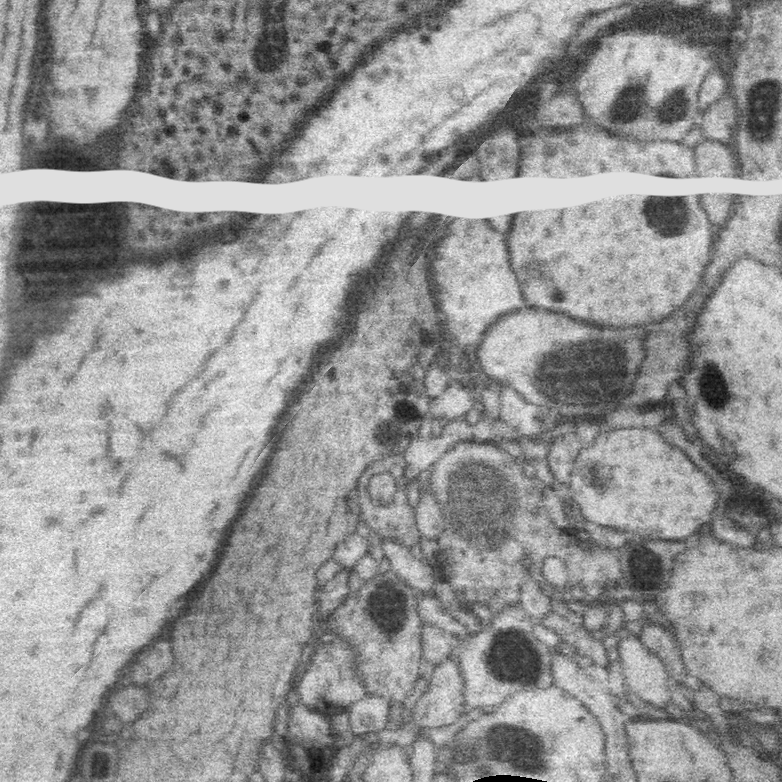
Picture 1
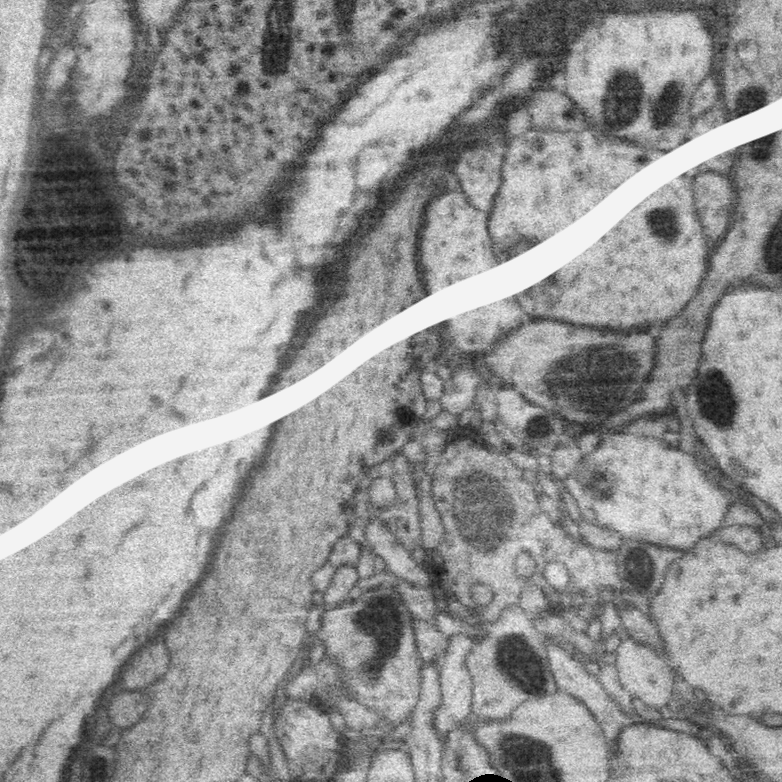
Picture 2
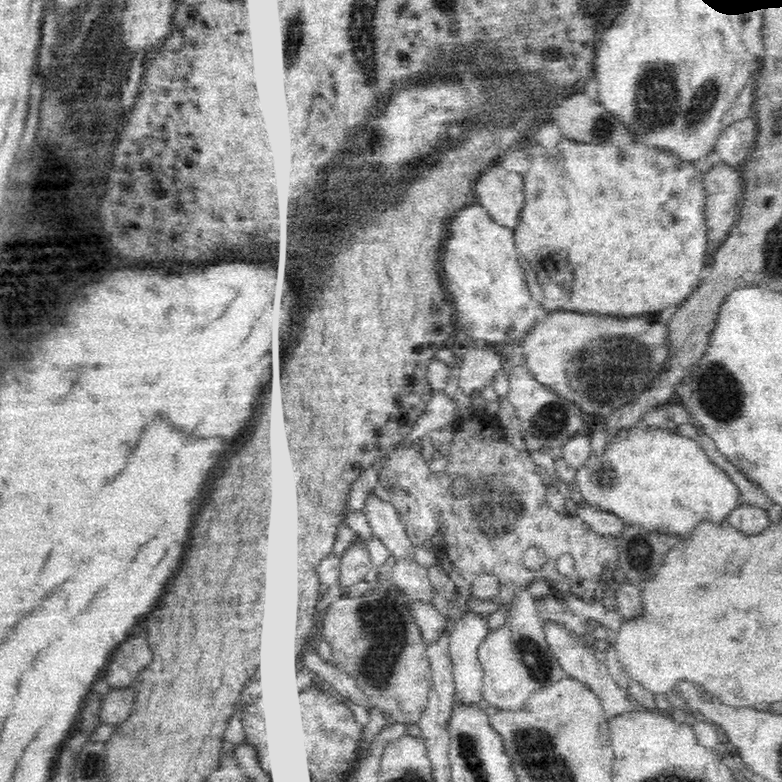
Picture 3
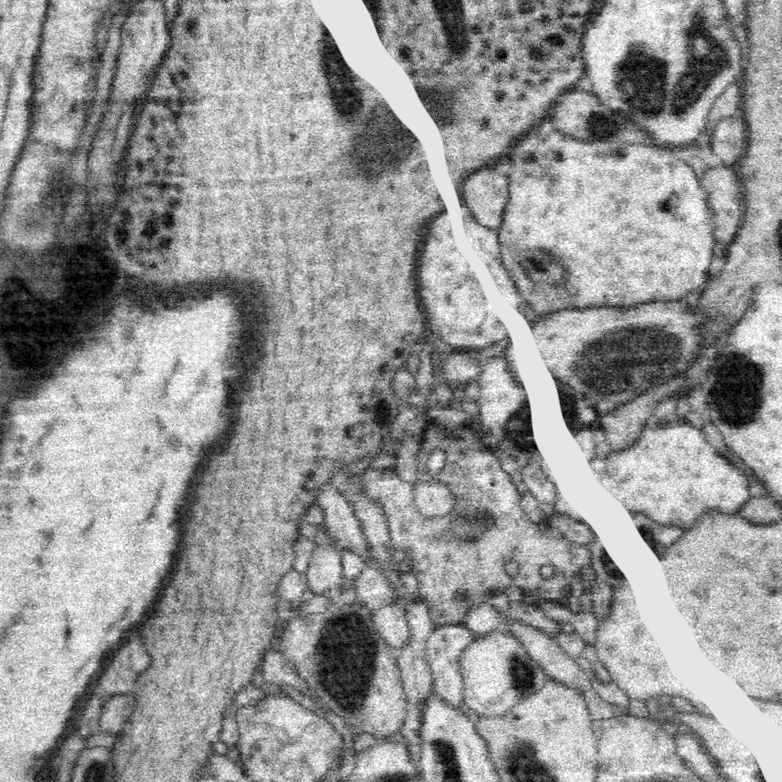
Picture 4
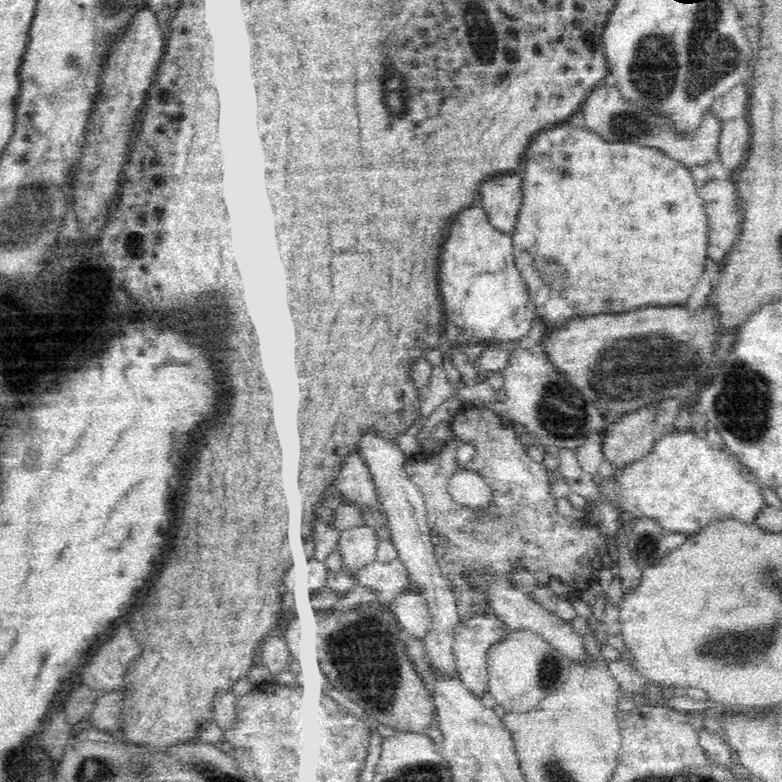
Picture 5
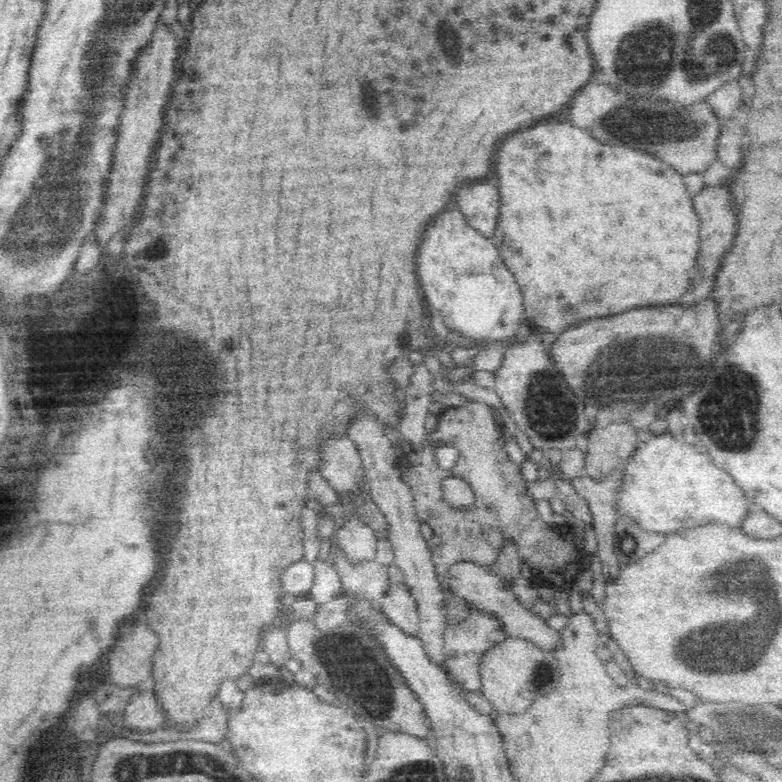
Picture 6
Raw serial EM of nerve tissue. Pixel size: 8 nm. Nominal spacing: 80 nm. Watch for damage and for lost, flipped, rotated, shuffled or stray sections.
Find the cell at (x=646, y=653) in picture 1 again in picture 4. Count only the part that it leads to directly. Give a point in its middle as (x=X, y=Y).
(x=767, y=610)

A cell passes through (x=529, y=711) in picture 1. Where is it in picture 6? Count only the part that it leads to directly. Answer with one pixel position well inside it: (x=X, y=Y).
(x=555, y=750)

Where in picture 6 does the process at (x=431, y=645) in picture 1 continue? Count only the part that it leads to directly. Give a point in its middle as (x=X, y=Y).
(x=399, y=607)

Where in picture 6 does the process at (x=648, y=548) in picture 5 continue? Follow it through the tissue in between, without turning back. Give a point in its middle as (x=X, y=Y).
(x=632, y=544)

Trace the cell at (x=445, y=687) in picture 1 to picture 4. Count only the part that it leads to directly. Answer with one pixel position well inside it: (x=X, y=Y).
(x=447, y=641)

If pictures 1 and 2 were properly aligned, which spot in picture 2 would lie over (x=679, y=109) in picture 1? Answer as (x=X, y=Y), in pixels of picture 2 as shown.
(x=665, y=117)

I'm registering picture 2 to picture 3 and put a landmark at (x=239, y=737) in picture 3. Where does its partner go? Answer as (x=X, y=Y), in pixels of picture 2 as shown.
(x=259, y=743)

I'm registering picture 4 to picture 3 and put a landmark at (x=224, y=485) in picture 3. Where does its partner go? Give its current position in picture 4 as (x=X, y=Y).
(x=217, y=497)

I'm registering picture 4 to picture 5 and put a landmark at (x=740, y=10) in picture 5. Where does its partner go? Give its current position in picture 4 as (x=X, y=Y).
(x=736, y=9)

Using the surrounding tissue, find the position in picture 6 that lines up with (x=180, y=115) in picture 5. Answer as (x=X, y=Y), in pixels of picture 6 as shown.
(x=197, y=113)

